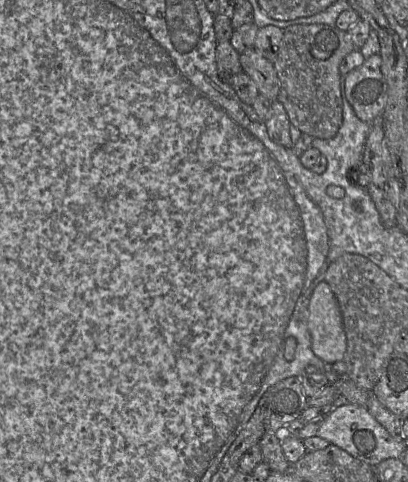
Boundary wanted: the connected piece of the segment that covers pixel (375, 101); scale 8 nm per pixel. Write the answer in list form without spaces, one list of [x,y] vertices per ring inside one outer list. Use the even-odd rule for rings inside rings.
[[[375,54],[343,76],[346,99],[357,117],[369,124],[382,115],[387,101],[387,82],[381,64],[380,54]]]

